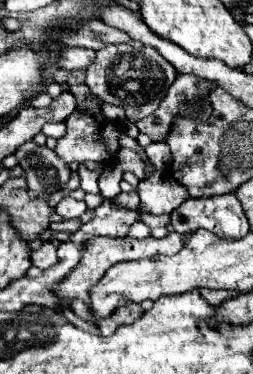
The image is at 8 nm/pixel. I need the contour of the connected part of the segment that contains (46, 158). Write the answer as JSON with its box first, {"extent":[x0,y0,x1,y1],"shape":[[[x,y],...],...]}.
{"extent":[16,142,70,198],"shape":[[[24,142],[16,150],[16,160],[24,168],[24,178],[28,184],[28,194],[32,198],[48,196],[66,186],[70,180],[70,166],[56,156],[48,146],[36,142]]]}

